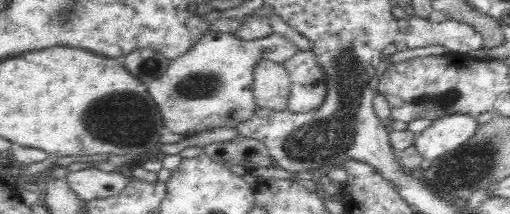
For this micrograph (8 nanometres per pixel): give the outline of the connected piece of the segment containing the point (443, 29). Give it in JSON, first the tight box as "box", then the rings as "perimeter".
{"box":[403,16,484,54],"perimeter":[[[414,16],[410,17],[403,33],[408,49],[444,45],[451,52],[466,54],[484,47],[483,35],[472,25],[459,21],[446,20],[442,23],[434,23],[430,19]]]}

